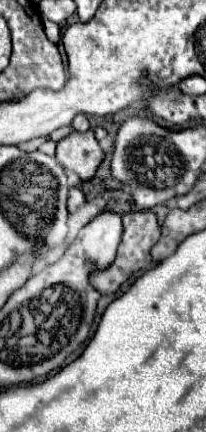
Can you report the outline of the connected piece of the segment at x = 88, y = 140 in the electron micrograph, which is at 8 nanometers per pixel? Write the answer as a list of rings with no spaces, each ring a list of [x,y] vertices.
[[[91,129],[85,133],[73,131],[67,139],[59,141],[59,145],[57,145],[57,161],[65,169],[75,171],[81,181],[93,179],[103,157],[105,157],[105,153],[101,151]]]

